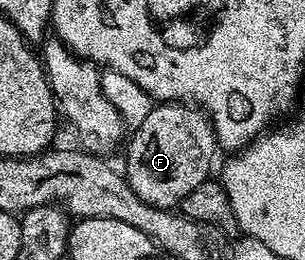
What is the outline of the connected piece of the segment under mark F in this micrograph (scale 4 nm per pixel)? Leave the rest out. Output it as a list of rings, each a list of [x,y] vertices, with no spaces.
[[[165,102],[152,105],[149,116],[141,120],[139,126],[130,131],[127,146],[127,170],[125,177],[133,192],[145,200],[145,204],[156,206],[162,210],[178,207],[197,184],[208,181],[212,177],[211,165],[215,162],[215,129],[211,127],[211,119],[207,117],[202,109],[191,104],[182,102]]]

